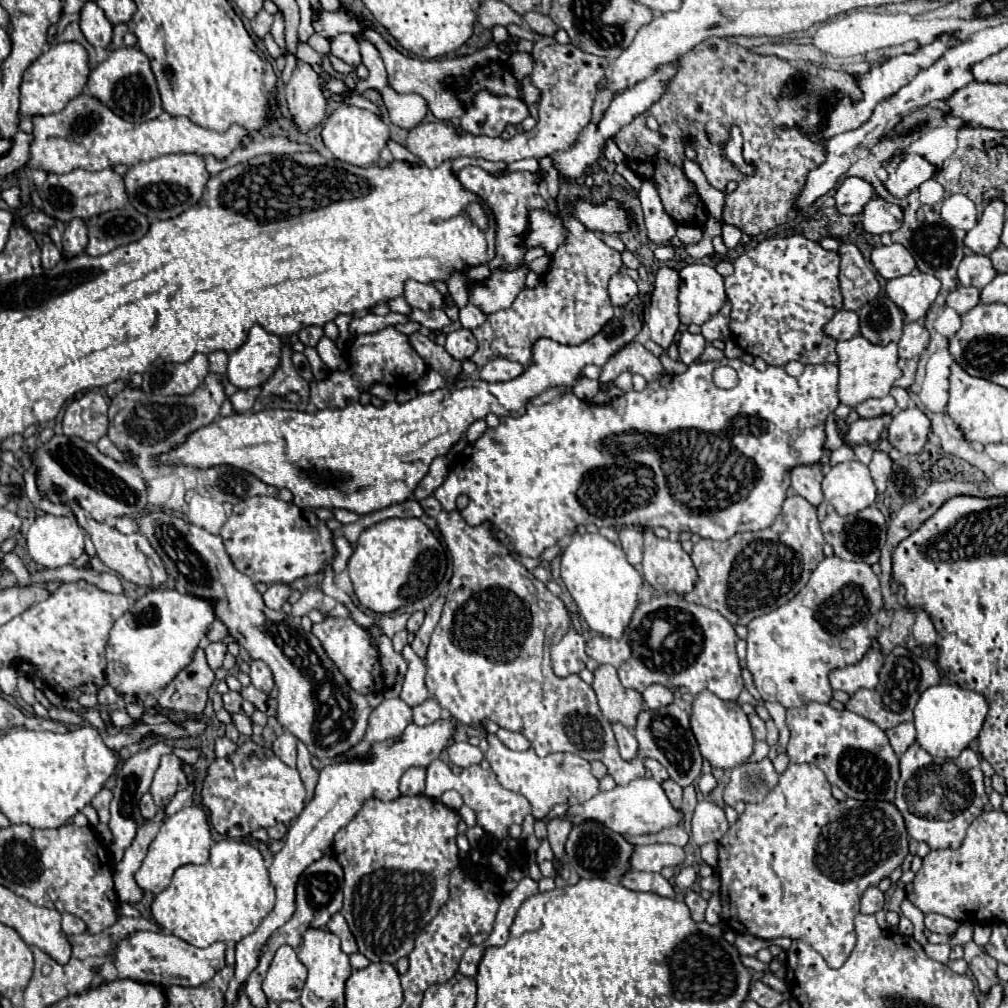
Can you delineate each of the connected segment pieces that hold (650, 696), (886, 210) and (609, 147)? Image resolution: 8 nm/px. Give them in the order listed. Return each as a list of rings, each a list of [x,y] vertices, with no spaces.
[[[651,684],[645,692],[643,692],[643,700],[647,704],[647,708],[661,708],[661,706],[669,706],[673,702],[673,692],[667,686],[661,684]]]
[[[873,198],[863,210],[863,228],[869,234],[883,234],[895,232],[903,224],[903,208],[883,198]]]
[[[605,140],[605,156],[607,156],[609,160],[613,160],[615,164],[625,162],[625,154],[619,150],[619,146],[617,146],[613,140]]]

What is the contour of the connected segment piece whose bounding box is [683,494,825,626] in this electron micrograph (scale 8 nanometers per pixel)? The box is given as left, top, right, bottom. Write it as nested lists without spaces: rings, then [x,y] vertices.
[[[791,494],[769,528],[741,532],[725,542],[699,540],[691,552],[699,582],[683,598],[721,612],[731,624],[747,626],[753,618],[789,602],[807,584],[811,572],[825,558],[823,544],[817,510],[805,498]]]

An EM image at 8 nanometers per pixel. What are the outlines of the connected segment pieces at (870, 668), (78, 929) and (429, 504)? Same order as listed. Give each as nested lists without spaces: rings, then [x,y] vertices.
[[[871,646],[865,656],[851,666],[835,668],[829,672],[831,688],[853,694],[861,688],[875,688],[879,682],[879,670],[883,668],[883,652],[879,646]]]
[[[63,914],[63,920],[61,920],[61,930],[69,936],[69,934],[83,934],[87,928],[85,928],[85,922],[73,914]]]
[[[429,496],[419,504],[431,518],[437,520],[439,530],[453,556],[453,578],[449,582],[447,602],[443,606],[441,620],[433,630],[429,652],[425,658],[425,684],[427,688],[431,688],[441,708],[449,710],[459,724],[475,726],[481,720],[489,718],[501,728],[515,732],[521,730],[531,740],[533,750],[539,756],[547,756],[553,752],[571,752],[585,760],[599,760],[607,766],[609,776],[613,776],[619,786],[625,786],[635,778],[643,778],[643,758],[635,758],[631,762],[621,758],[611,730],[611,722],[601,714],[593,688],[585,684],[577,674],[569,678],[557,678],[545,662],[547,626],[561,624],[563,634],[571,624],[563,602],[553,596],[543,582],[531,576],[525,566],[513,560],[507,546],[499,544],[491,536],[489,524],[481,524],[481,528],[467,526],[459,512],[445,512],[435,500],[435,496]]]

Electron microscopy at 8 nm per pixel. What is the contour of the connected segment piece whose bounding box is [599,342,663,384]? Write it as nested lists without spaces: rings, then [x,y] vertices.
[[[633,342],[625,346],[617,356],[613,356],[605,366],[603,374],[599,378],[601,384],[613,382],[621,372],[631,372],[631,374],[641,374],[647,382],[653,382],[663,374],[663,366],[657,356],[645,350],[643,344]]]

